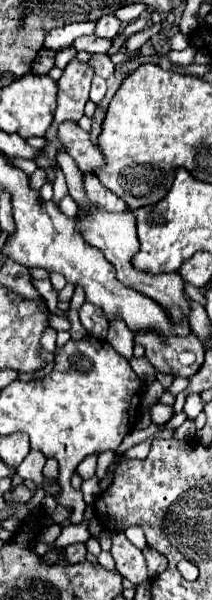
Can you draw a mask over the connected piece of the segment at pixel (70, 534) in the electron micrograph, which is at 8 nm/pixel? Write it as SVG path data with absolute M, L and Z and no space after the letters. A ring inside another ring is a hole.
M84 519L82 523L76 523L76 525L68 525L64 527L64 531L60 533L60 539L56 539L56 543L60 543L60 547L68 547L72 543L84 543L88 541L92 535L88 531L88 525L90 525L90 519Z

